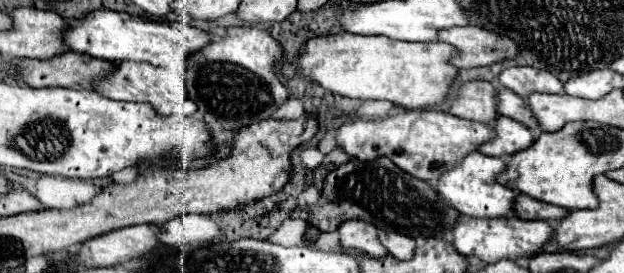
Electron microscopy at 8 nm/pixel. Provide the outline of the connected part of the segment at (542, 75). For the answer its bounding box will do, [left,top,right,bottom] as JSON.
[498,67,562,97]

